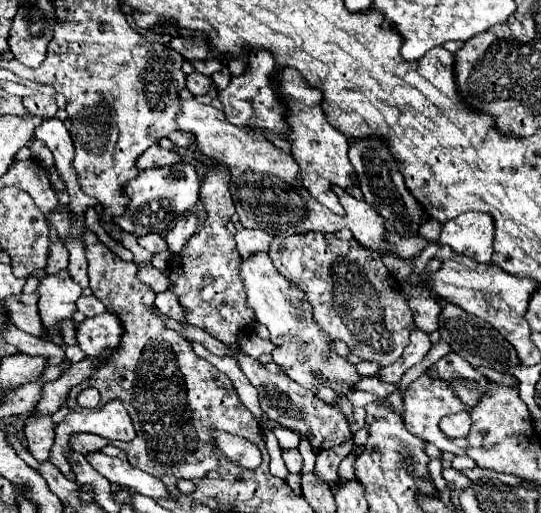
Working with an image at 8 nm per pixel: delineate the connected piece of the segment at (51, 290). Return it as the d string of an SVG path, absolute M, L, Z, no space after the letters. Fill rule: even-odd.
M60 270L56 274L44 276L38 286L38 308L42 316L42 324L48 332L50 342L62 344L62 340L56 334L56 324L60 320L72 318L76 312L76 300L80 298L82 288L72 280L68 270Z

